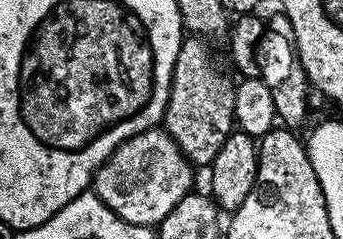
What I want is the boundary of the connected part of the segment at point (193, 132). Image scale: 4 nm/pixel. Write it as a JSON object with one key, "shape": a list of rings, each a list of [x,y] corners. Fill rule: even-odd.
{"shape":[[[189,34],[182,39],[179,54],[175,58],[175,70],[163,121],[169,137],[194,166],[212,164],[215,154],[219,154],[223,142],[227,142],[230,132],[235,128],[235,84],[217,69],[213,52],[208,47],[212,48],[199,36]]]}

